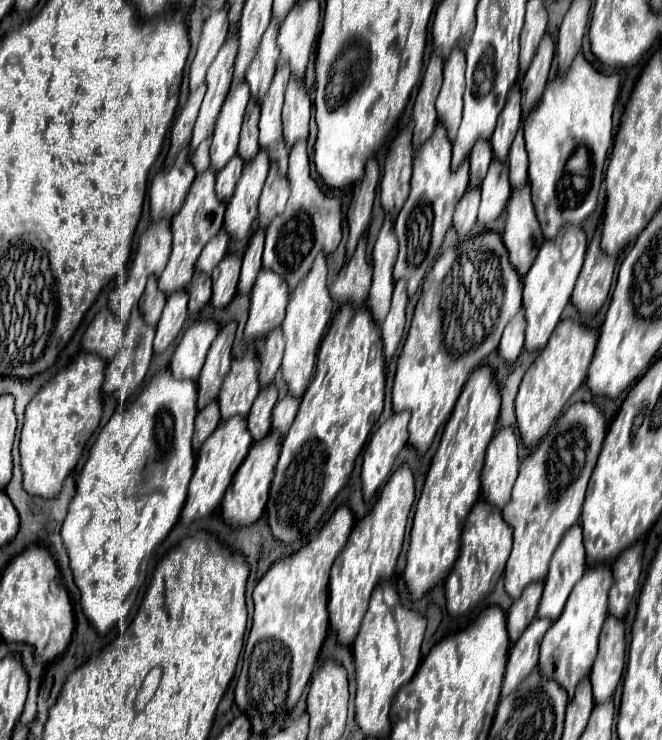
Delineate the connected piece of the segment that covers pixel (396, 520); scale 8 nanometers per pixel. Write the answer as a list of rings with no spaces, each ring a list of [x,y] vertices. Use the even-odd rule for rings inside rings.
[[[402,465],[392,473],[384,485],[374,509],[356,523],[352,535],[332,565],[330,573],[330,629],[336,633],[338,643],[350,647],[358,635],[362,617],[368,609],[370,595],[378,583],[384,583],[392,577],[402,543],[406,533],[406,521],[410,507],[414,503],[414,475],[408,465]]]

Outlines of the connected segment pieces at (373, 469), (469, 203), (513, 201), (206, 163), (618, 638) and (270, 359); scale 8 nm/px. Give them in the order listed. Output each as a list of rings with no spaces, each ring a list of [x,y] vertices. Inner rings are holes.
[[[408,411],[394,413],[372,435],[362,463],[362,491],[366,501],[372,501],[390,477],[392,465],[408,441],[408,419]]]
[[[478,187],[468,189],[464,193],[464,197],[460,199],[460,203],[456,205],[454,221],[452,221],[452,227],[456,229],[456,233],[460,237],[466,237],[470,233],[470,229],[476,225],[478,207],[480,207],[480,189]]]
[[[530,185],[514,189],[508,201],[508,221],[504,229],[504,245],[510,253],[510,263],[520,277],[532,267],[540,247],[542,247],[542,229],[530,199]]]
[[[210,139],[202,141],[200,147],[196,149],[194,157],[192,157],[192,165],[194,165],[196,173],[202,173],[202,171],[206,171],[206,167],[210,167],[210,153],[208,153],[208,147],[210,147]]]
[[[608,617],[602,635],[600,635],[600,651],[594,661],[590,681],[594,689],[596,703],[604,703],[616,691],[620,683],[624,663],[626,663],[626,635],[624,635],[624,621],[616,617]]]
[[[274,329],[266,337],[266,345],[262,351],[262,367],[260,367],[260,375],[258,375],[260,387],[268,387],[274,381],[274,375],[282,363],[282,353],[284,353],[282,329]]]

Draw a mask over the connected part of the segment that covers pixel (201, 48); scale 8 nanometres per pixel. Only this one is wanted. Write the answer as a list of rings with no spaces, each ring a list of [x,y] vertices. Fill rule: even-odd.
[[[228,5],[224,7],[220,15],[212,15],[204,25],[204,31],[198,43],[198,53],[190,67],[190,91],[204,85],[206,71],[210,63],[216,59],[222,43],[226,41],[226,35],[228,35],[228,15],[226,13],[228,13]]]

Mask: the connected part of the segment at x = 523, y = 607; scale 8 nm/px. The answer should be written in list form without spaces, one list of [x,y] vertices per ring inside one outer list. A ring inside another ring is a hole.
[[[530,583],[522,597],[514,601],[510,613],[508,613],[508,635],[512,645],[518,641],[518,637],[522,635],[522,631],[530,625],[530,621],[536,617],[536,609],[542,597],[542,583]]]

